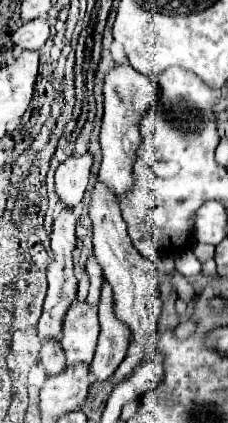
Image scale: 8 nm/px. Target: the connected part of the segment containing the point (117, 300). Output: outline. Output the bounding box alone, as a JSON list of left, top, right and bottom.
[90,182,162,342]

